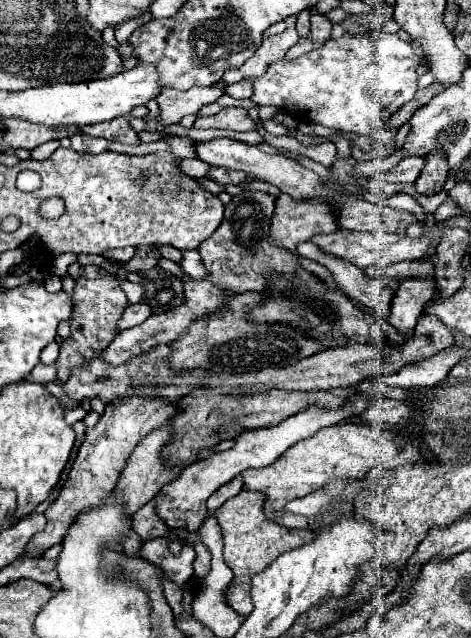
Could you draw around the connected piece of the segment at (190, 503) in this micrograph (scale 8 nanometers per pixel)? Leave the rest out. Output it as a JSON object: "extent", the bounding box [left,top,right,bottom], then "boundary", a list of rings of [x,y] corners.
{"extent":[154,379,406,533],"boundary":[[[364,379],[364,381],[358,383],[358,395],[352,397],[352,399],[348,399],[346,407],[340,409],[340,411],[324,411],[324,409],[318,409],[318,407],[314,407],[314,409],[308,407],[306,411],[302,411],[302,413],[298,413],[298,415],[286,419],[286,423],[280,423],[280,425],[276,425],[276,427],[266,427],[266,429],[256,429],[256,431],[242,433],[242,435],[236,439],[236,445],[234,445],[232,449],[222,451],[222,453],[212,453],[208,459],[196,461],[194,465],[186,467],[184,473],[180,473],[174,481],[166,483],[166,485],[158,491],[158,495],[154,497],[154,501],[156,501],[156,505],[154,505],[154,507],[156,507],[156,515],[158,515],[170,529],[186,529],[186,531],[190,531],[190,533],[192,533],[192,531],[198,531],[200,525],[202,525],[202,521],[208,517],[206,501],[208,501],[208,497],[210,497],[218,487],[222,487],[224,483],[228,483],[230,479],[234,479],[236,475],[240,475],[244,469],[250,469],[250,467],[266,467],[266,465],[274,463],[274,459],[278,459],[290,445],[294,445],[296,441],[306,439],[306,437],[312,437],[316,431],[320,431],[320,429],[324,429],[324,427],[328,427],[328,425],[338,425],[338,423],[372,425],[364,422],[360,415],[358,415],[358,411],[364,411],[364,407],[366,407],[368,403],[372,403],[372,399],[380,399],[380,397],[394,397],[396,400],[400,399],[400,401],[404,401],[404,399],[406,399],[406,391],[404,391],[404,389],[398,389],[398,387],[396,387],[396,389],[392,389],[392,387],[382,387],[382,385],[378,383],[378,379]]]}

